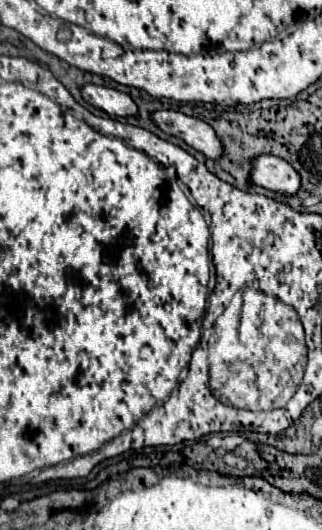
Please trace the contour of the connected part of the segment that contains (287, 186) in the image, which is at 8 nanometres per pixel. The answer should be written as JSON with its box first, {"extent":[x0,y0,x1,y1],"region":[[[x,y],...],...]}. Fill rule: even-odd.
{"extent":[251,155,299,195],"region":[[[259,155],[251,159],[251,181],[263,189],[293,195],[299,191],[299,175],[295,169],[275,155]]]}

